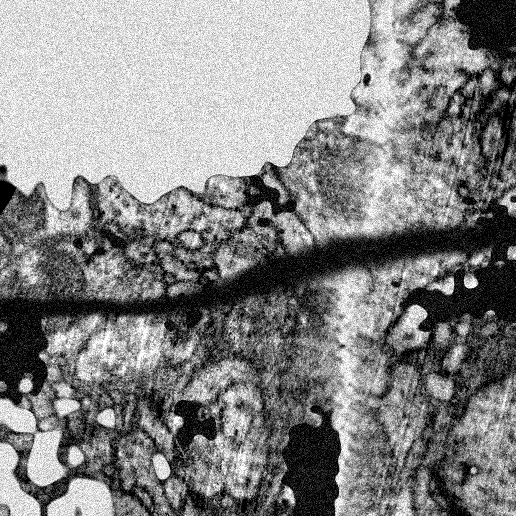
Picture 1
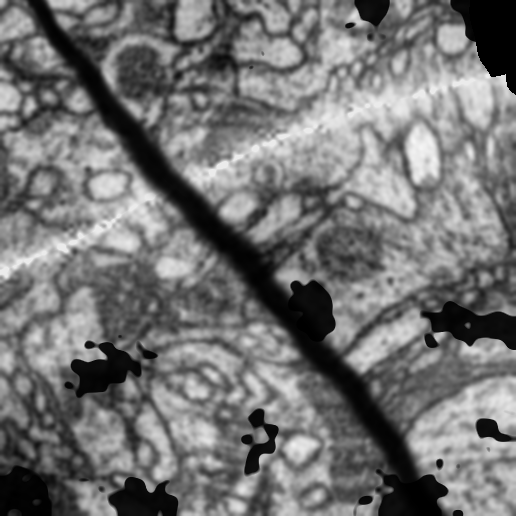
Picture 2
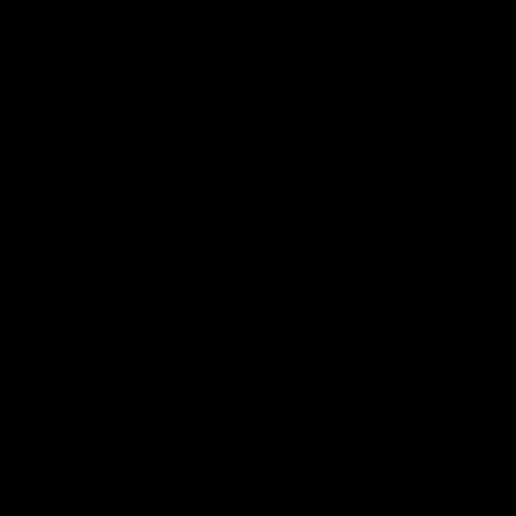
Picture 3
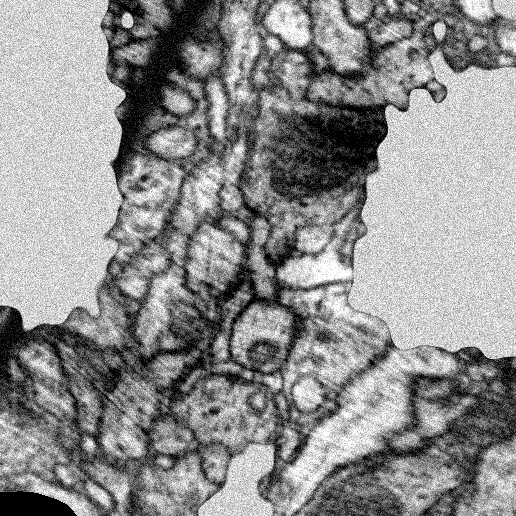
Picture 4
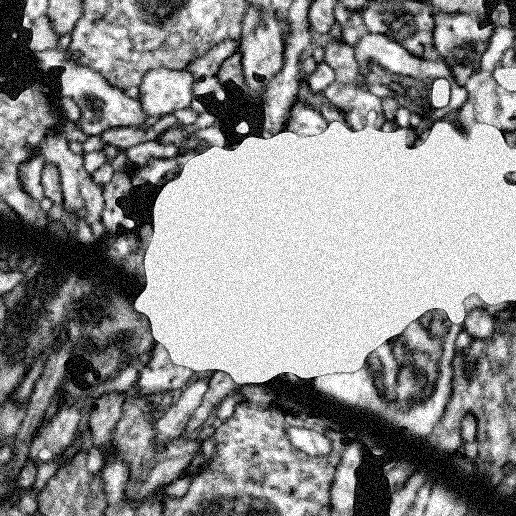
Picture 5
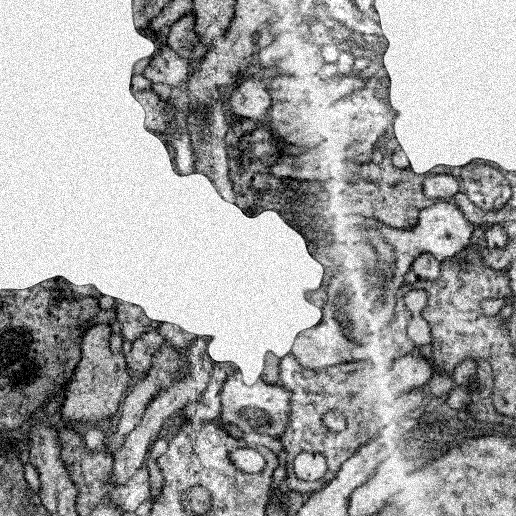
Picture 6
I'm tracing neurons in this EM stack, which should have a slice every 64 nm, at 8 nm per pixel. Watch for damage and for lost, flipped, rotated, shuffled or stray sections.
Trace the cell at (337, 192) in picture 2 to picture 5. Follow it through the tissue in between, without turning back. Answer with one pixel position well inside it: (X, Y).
(477, 325)

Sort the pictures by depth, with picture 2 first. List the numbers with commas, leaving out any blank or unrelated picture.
2, 1, 4, 6, 5

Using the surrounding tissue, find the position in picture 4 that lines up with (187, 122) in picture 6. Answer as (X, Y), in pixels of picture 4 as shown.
(218, 38)

